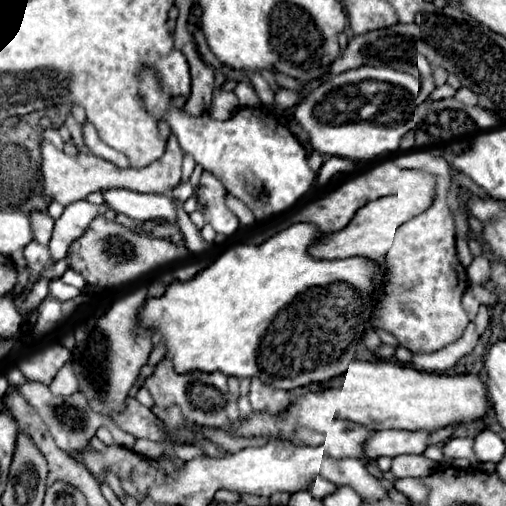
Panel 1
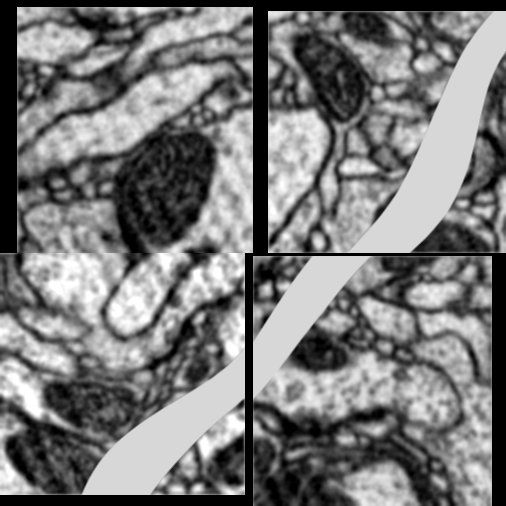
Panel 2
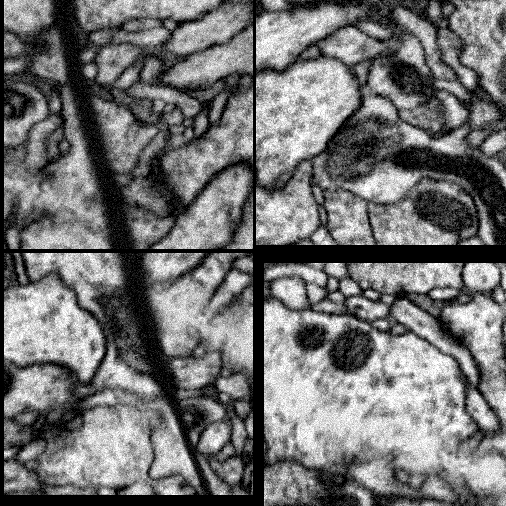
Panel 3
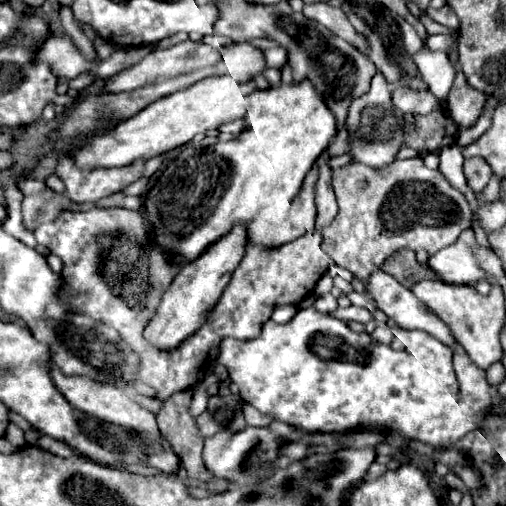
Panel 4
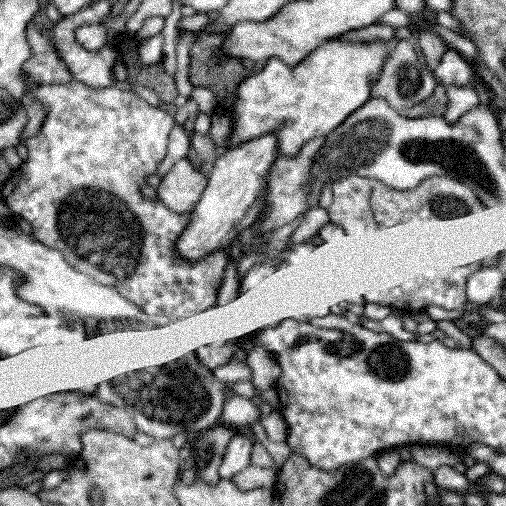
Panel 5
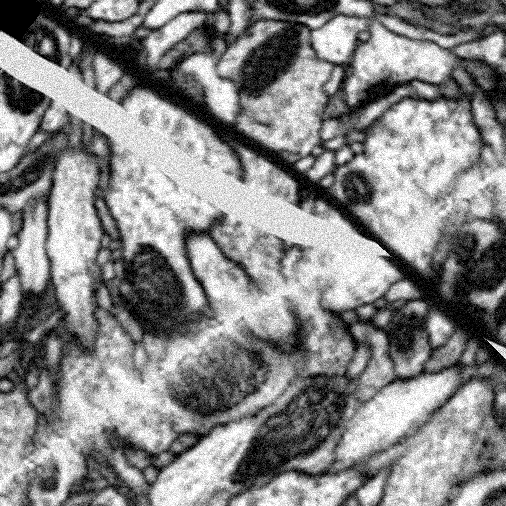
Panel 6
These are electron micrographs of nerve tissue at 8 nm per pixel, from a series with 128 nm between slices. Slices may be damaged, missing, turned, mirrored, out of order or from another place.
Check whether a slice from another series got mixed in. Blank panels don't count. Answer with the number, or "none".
none

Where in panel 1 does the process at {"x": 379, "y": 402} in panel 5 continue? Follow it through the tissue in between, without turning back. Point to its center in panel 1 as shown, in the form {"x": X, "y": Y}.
{"x": 259, "y": 160}

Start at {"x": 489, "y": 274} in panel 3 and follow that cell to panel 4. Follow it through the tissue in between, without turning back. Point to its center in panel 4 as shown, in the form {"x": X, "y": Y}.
{"x": 458, "y": 265}

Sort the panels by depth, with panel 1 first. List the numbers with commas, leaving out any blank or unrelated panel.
1, 2, 4, 6, 3, 5

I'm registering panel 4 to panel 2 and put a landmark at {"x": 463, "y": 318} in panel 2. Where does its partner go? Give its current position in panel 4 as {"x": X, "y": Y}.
{"x": 456, "y": 293}

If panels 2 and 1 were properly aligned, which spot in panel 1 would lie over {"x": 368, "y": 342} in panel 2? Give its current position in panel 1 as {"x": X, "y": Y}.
{"x": 187, "y": 171}

